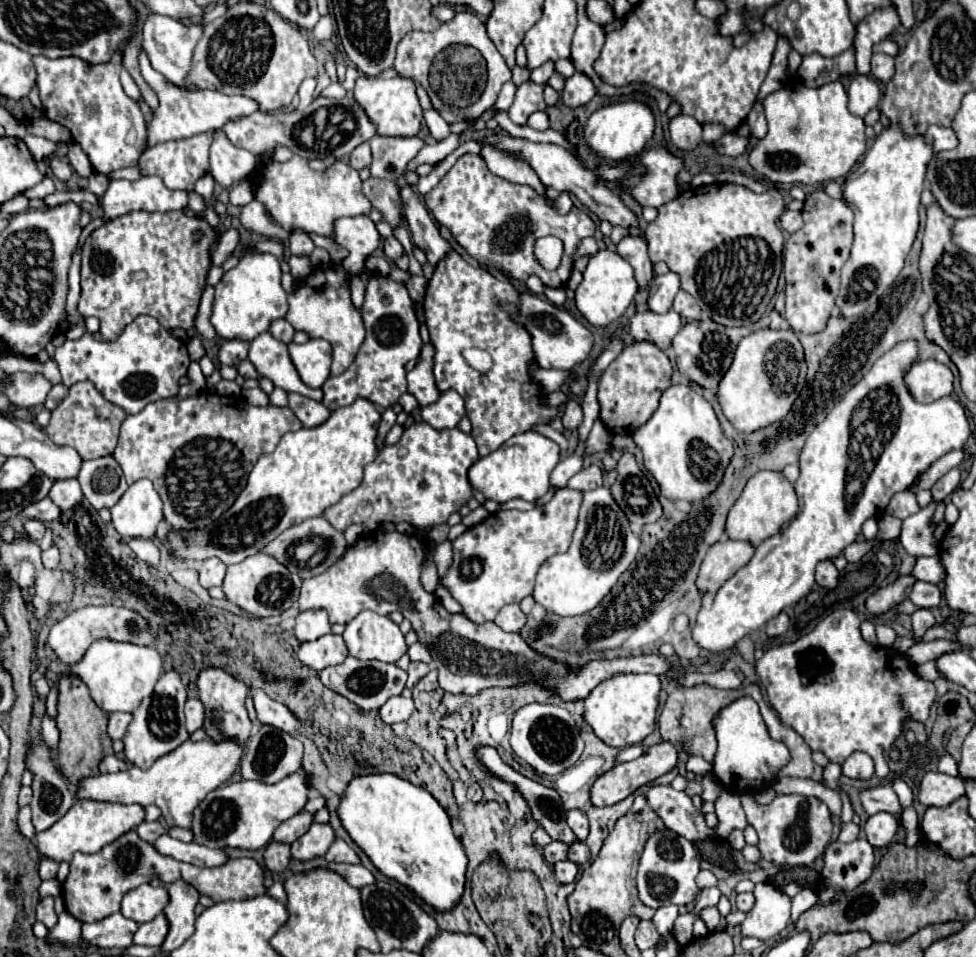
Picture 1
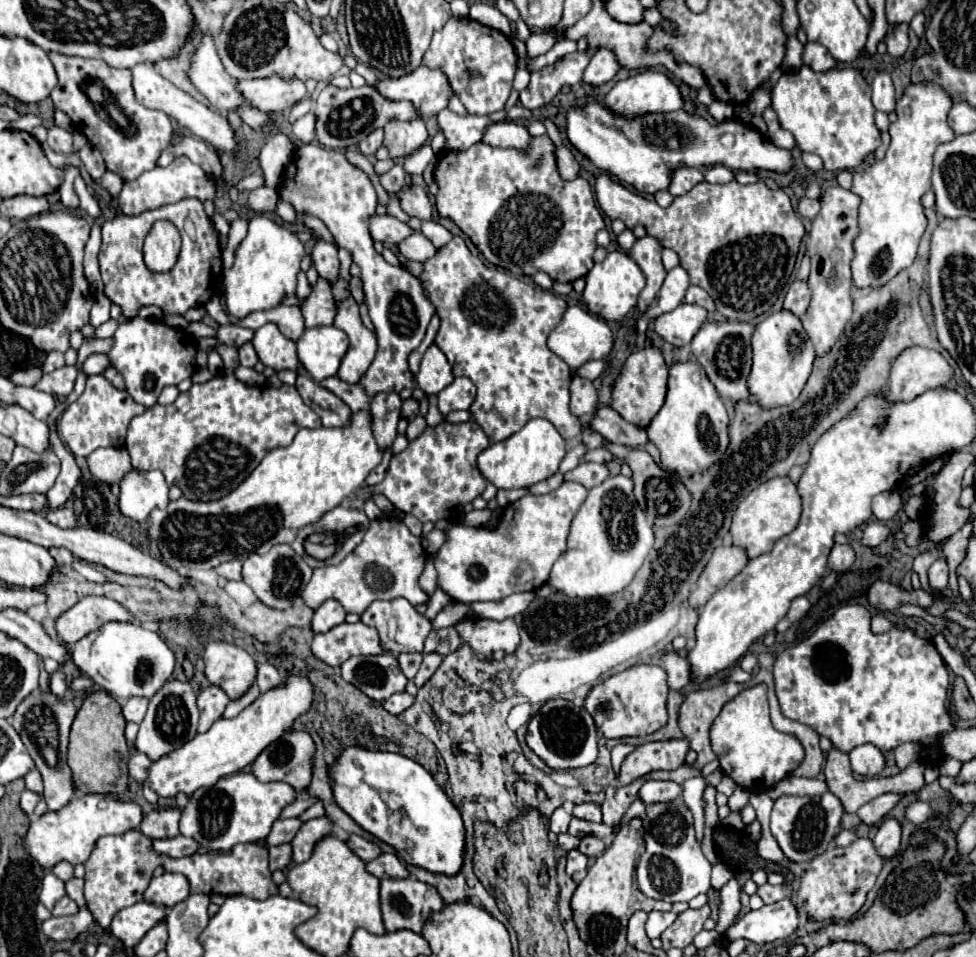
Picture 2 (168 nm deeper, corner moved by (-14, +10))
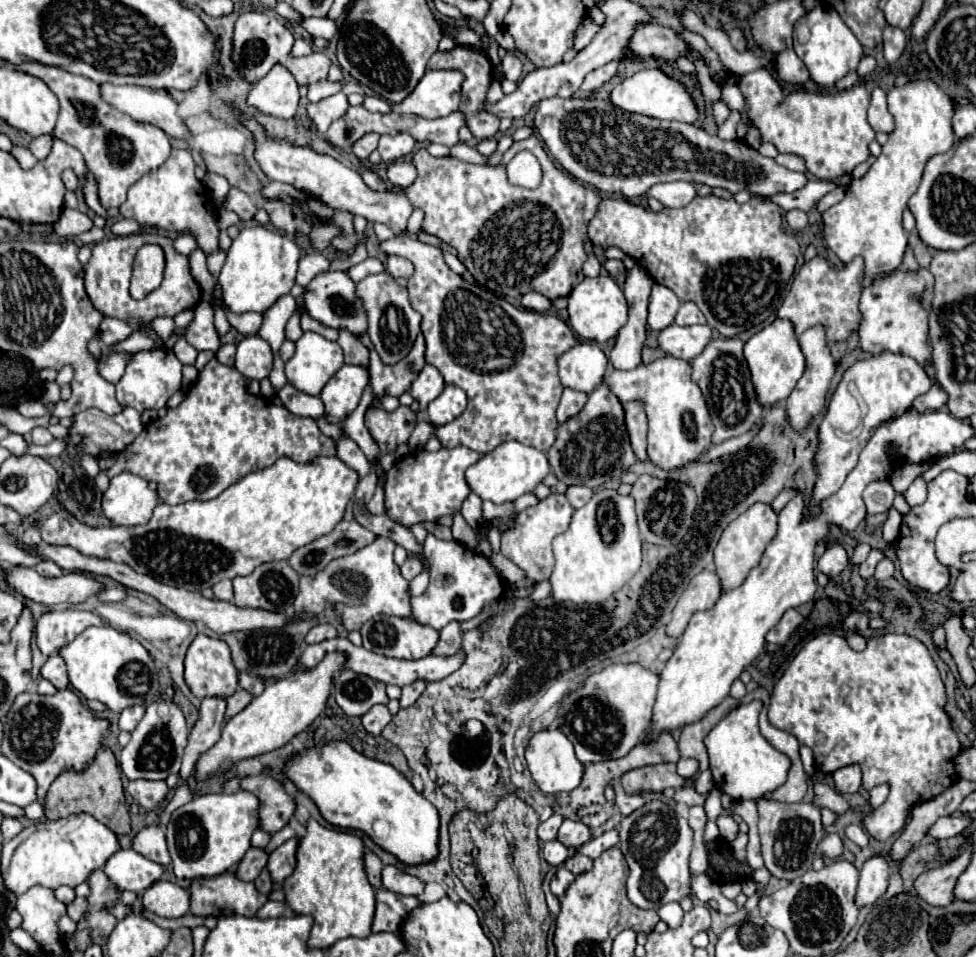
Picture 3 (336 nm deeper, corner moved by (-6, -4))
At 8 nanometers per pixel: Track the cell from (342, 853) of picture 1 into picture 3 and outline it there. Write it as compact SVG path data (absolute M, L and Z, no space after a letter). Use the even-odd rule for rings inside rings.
M366 853L364 855L364 863L366 863L366 873L368 873L368 881L374 889L380 889L382 887L382 881L380 881L380 873L382 873L382 861L374 855L374 853Z

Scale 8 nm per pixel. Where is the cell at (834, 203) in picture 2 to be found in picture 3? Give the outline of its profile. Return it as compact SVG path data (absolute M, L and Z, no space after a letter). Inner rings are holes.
M812 327L804 335L800 335L800 349L806 357L806 371L802 379L798 381L798 385L794 387L794 391L790 393L790 397L786 399L786 421L798 433L802 433L814 421L814 417L818 417L818 413L822 411L830 381L836 369L830 349L828 349L828 341L824 339L824 327Z

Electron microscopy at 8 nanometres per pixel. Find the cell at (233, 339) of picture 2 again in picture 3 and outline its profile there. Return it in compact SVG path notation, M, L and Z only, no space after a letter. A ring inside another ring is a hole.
M198 303L196 305L196 311L194 311L194 317L190 321L190 325L186 327L186 341L196 349L196 351L218 351L220 349L220 337L214 329L214 323L212 323L212 317L214 317L214 309L208 305L208 303Z

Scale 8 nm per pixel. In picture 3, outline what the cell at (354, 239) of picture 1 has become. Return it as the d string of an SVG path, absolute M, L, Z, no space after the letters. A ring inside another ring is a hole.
M410 235L392 237L380 243L380 247L388 255L400 255L414 263L416 271L408 279L408 293L410 305L422 315L420 329L426 337L426 361L442 373L448 385L456 385L468 395L468 407L460 417L440 427L434 425L434 435L440 439L442 447L452 449L464 445L484 455L502 441L514 439L540 451L548 451L556 439L558 421L554 413L564 389L558 379L558 357L576 345L572 329L554 313L538 313L522 307L518 309L506 299L500 299L478 285L466 283L444 263L438 247L420 243Z

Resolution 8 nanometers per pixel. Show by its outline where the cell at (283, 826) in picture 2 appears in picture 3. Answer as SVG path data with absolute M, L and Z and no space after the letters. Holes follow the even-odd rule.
M252 847L242 857L238 871L236 871L236 877L242 881L254 881L260 875L260 871L266 867L266 863L268 863L268 853L264 849Z

